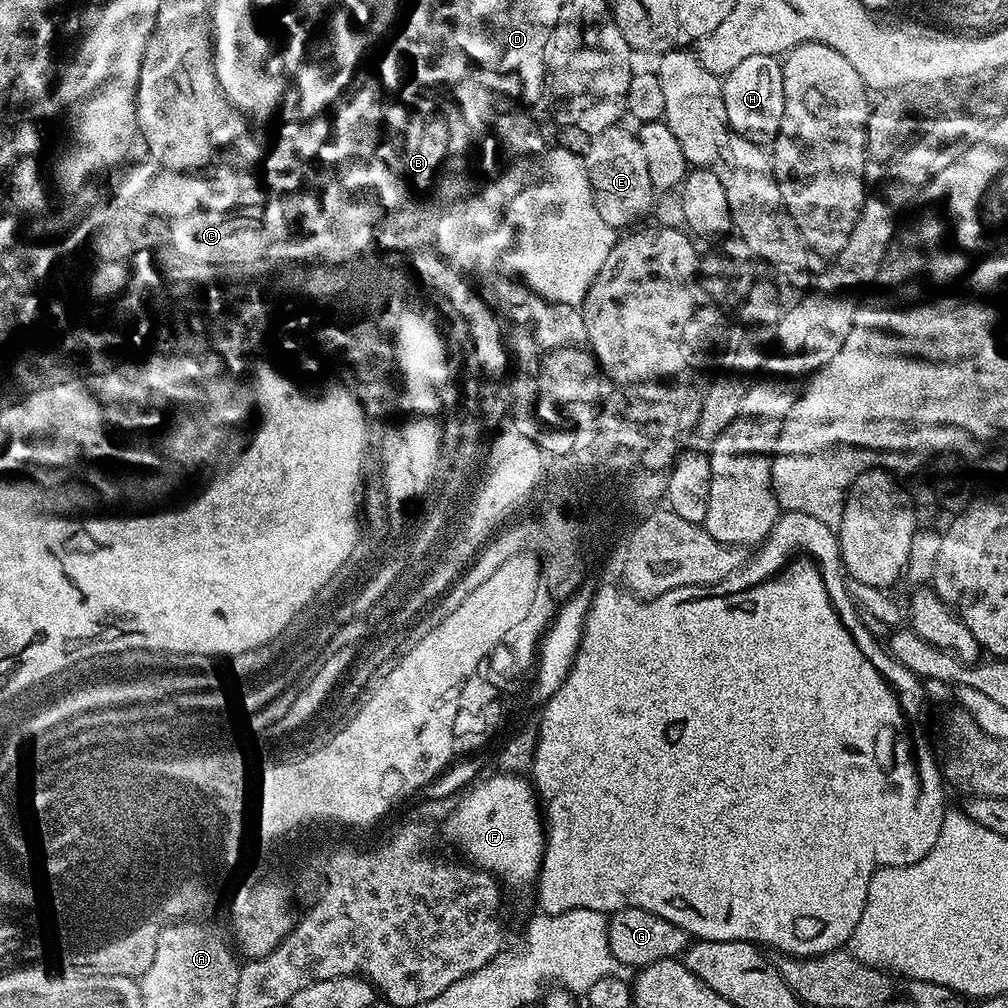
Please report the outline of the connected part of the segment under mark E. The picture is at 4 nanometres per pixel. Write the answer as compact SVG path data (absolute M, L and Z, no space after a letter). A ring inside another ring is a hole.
M623 125L608 127L591 137L587 150L584 150L584 165L587 178L591 184L592 197L597 207L598 214L607 225L617 230L624 226L634 226L640 218L650 210L656 189L650 182L647 173L646 158L643 155L641 143L638 142L632 130Z

